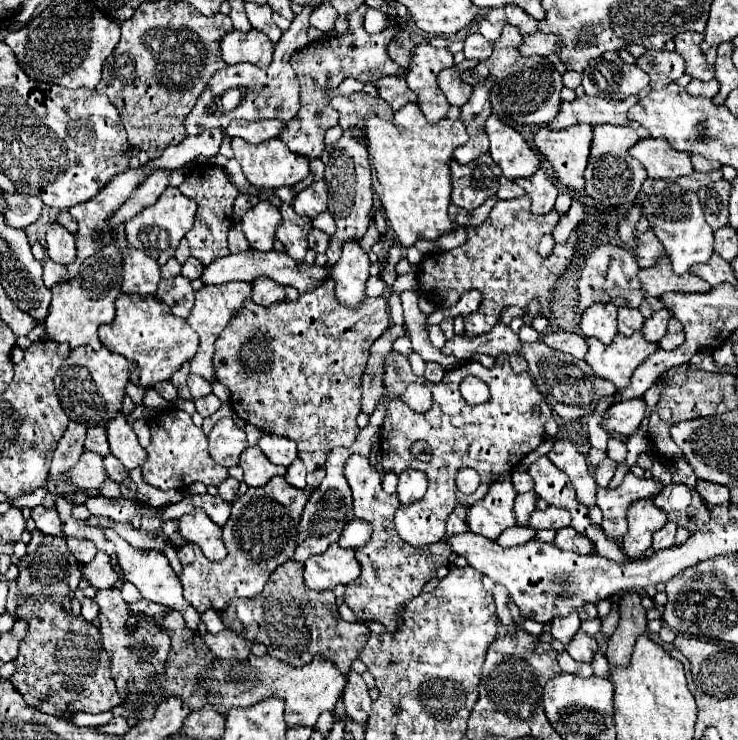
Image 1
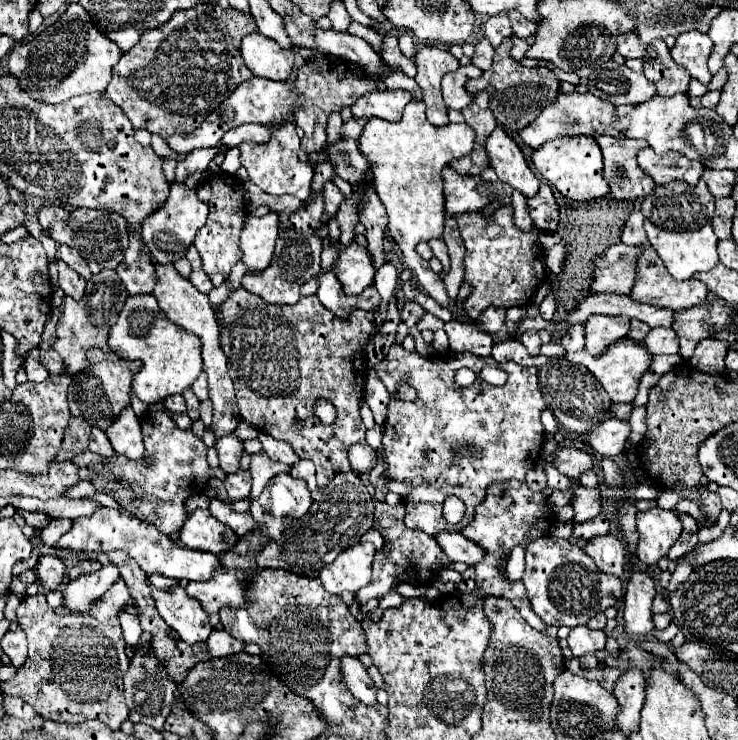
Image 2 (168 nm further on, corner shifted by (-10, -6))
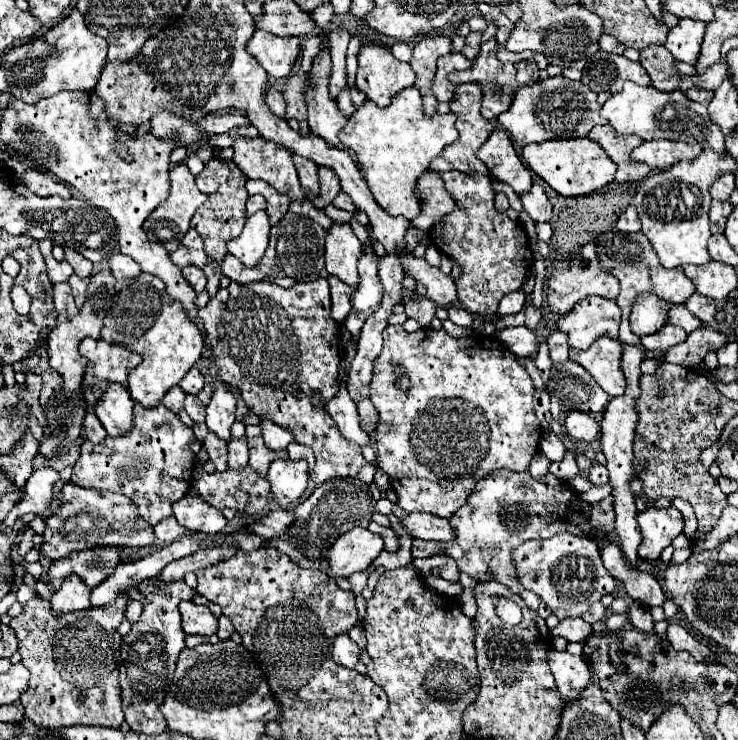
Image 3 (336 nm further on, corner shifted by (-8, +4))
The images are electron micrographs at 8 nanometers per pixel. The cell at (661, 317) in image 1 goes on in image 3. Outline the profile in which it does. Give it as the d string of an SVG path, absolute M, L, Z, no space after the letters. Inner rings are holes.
M668 324L668 326L664 326L664 330L658 330L656 334L648 334L644 338L640 338L640 342L642 342L642 346L646 350L662 350L662 352L666 352L668 348L672 348L676 344L682 344L686 340L686 336L688 334L684 330L680 330L678 326Z

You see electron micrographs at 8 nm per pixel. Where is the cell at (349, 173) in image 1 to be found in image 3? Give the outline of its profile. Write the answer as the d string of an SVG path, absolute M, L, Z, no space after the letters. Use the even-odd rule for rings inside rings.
M346 84L346 88L340 92L338 96L338 108L348 116L352 114L352 110L356 110L356 106L360 106L360 100L364 100L364 92L360 92L356 86Z

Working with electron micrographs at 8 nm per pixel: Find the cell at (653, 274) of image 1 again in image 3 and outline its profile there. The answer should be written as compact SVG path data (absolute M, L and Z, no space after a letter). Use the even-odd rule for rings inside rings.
M616 228L600 234L598 238L594 238L594 244L598 246L598 260L600 260L600 268L604 272L610 272L612 276L618 278L620 282L620 294L616 296L616 304L622 310L622 332L628 330L628 316L630 316L630 308L632 302L638 294L642 292L652 292L658 294L660 298L666 298L672 304L684 304L692 294L692 284L688 282L688 278L684 278L682 268L674 268L668 270L664 266L660 266L656 252L652 250L652 244L648 242L648 238L644 238L642 232L636 234L624 234Z

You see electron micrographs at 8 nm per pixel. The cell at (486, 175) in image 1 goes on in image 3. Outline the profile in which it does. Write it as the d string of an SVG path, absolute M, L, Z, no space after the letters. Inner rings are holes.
M424 172L416 182L416 196L420 200L420 214L410 220L414 228L430 230L442 216L454 210L452 196L444 190L438 172Z

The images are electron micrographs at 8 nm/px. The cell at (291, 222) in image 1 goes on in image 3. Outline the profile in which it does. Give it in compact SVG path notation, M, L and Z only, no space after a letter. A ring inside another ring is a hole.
M294 154L294 166L298 170L300 184L310 188L310 196L308 196L308 200L310 200L312 196L316 196L316 190L318 190L318 178L316 178L318 166L312 160L306 160L306 158L298 156L298 154Z

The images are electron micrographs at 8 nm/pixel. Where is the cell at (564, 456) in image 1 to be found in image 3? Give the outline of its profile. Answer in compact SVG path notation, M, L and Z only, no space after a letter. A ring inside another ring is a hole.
M544 432L542 438L540 438L540 452L544 456L548 456L552 462L558 462L564 456L566 448L564 448L562 440L554 432Z

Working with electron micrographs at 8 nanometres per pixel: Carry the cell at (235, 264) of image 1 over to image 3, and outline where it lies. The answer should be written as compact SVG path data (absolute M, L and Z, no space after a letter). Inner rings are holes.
M330 276L328 284L330 284L330 294L332 294L332 312L330 314L338 324L342 324L350 312L350 298L356 288L344 284L336 276Z

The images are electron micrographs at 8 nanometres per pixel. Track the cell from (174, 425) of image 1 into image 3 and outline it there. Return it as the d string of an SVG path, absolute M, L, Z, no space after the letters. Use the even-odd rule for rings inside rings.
M134 404L134 426L128 434L106 436L100 444L90 440L82 442L82 456L76 462L72 476L74 484L128 496L138 506L140 516L150 526L156 526L172 516L172 502L186 496L192 484L194 452L188 446L192 438L192 428L188 428L164 404L156 408Z

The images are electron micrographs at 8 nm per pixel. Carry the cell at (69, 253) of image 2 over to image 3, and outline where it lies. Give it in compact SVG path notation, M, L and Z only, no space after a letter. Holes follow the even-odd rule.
M64 250L66 252L66 262L74 268L74 274L80 278L92 276L92 262L88 262L82 254L76 254L76 250Z

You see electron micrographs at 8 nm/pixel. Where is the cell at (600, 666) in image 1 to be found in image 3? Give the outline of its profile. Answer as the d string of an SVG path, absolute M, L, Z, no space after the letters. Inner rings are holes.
M626 613L611 614L606 620L607 629L612 632L620 630L624 627L627 618L628 615Z

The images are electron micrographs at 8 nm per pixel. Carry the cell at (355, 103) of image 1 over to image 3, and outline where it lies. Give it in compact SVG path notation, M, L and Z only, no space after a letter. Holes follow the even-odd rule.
M362 44L358 52L356 84L378 106L388 106L390 96L414 84L414 70L408 62L394 58L390 48Z

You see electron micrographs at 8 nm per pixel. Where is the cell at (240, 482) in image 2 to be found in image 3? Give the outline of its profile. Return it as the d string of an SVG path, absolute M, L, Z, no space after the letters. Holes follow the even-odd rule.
M230 438L228 442L228 466L246 466L248 464L248 446L246 438Z

